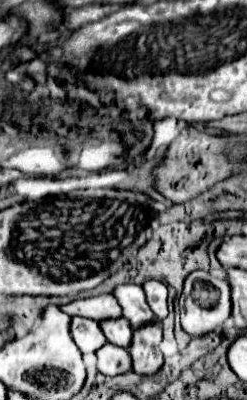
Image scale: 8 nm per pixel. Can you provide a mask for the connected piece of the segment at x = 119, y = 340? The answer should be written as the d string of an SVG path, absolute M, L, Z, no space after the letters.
M124 317L104 321L102 331L104 331L108 343L112 343L112 345L118 345L124 349L128 349L132 345L132 329L128 327L128 321Z

